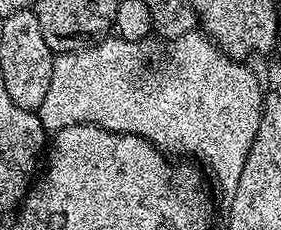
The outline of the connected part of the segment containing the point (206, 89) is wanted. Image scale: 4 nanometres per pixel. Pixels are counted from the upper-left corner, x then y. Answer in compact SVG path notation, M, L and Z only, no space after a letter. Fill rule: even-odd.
M193 32L175 39L169 50L163 50L155 41L127 42L119 36L109 36L91 46L84 46L80 50L65 50L57 53L52 60L52 75L50 76L50 89L46 91L46 100L42 100L39 108L40 123L45 131L55 132L71 126L100 126L103 130L112 130L115 134L133 134L152 142L161 150L172 154L193 154L201 158L212 169L212 174L225 186L228 192L235 190L238 184L238 176L242 176L242 164L246 164L246 156L250 152L250 144L254 144L254 132L258 132L258 120L260 119L260 107L262 105L262 82L254 71L243 61L231 58L224 53L207 34Z

